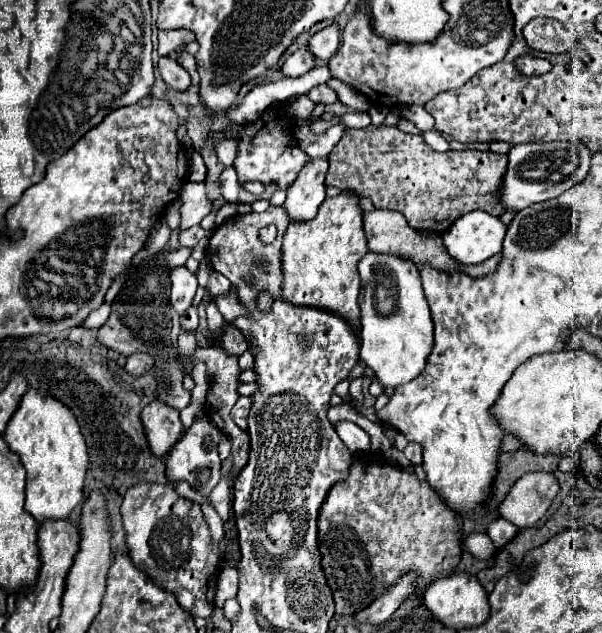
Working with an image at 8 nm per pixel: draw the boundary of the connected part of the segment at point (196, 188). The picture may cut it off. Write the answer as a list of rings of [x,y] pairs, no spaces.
[[[186,182],[182,188],[182,218],[180,218],[180,230],[186,230],[190,226],[200,224],[200,220],[210,214],[212,202],[206,198],[206,190],[202,182]]]

